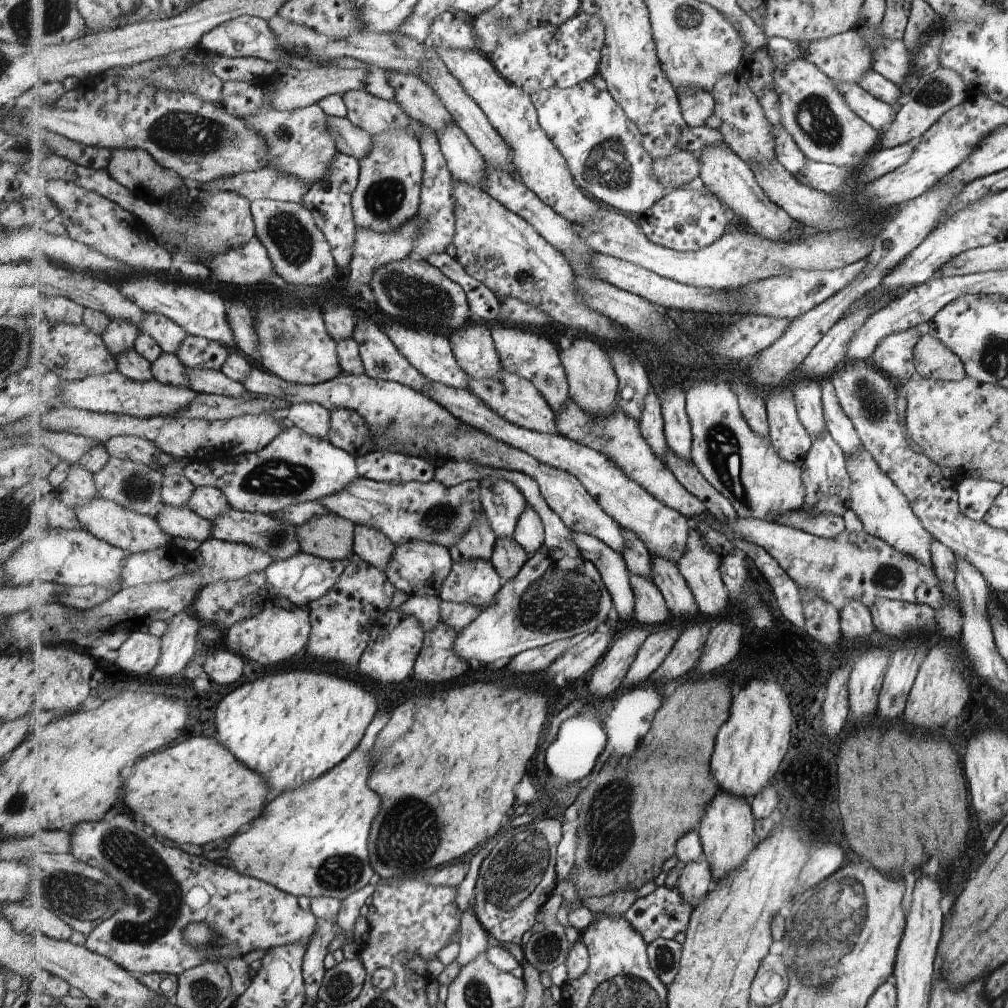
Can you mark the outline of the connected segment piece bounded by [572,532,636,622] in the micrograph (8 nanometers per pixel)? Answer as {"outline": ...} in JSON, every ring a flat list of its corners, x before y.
{"outline":[[574,532,572,537,584,557,600,570,615,602,615,616,627,622,635,620,636,596,630,579,632,572,623,555,590,534]]}

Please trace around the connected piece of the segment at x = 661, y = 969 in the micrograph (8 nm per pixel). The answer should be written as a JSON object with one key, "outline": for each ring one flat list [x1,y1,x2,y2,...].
{"outline":[[663,937,648,943,651,966,667,986,676,979,679,972,683,947,684,943,680,944,677,940]]}

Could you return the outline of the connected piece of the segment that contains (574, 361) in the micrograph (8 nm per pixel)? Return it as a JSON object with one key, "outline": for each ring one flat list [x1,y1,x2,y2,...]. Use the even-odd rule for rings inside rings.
{"outline":[[581,337,574,339,567,349,559,349,559,352,566,368,570,396,585,410,591,411,594,417,595,414,597,417,610,415,619,400,620,382,608,349,596,340]]}

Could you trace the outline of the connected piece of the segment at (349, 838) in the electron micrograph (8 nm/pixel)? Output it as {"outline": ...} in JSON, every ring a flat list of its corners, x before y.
{"outline":[[385,712,373,720,365,733,365,742,361,742,361,746,358,746,341,766,337,766,329,774,324,774,325,778,318,778,315,782,309,782,297,790,289,790,275,798,269,804,269,814,261,818,261,822,253,822,251,830,239,834,233,840,229,848,229,858,241,874,268,882,296,897,331,896,339,901,377,881,377,872,372,862,369,862,367,842,371,826,381,812,381,796,367,786,367,780,375,766,372,753,377,737,389,722,389,716,391,714]]}

